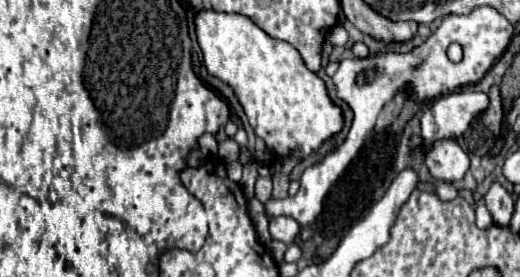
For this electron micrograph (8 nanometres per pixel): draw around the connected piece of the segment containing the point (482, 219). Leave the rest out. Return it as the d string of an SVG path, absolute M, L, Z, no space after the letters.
M478 201L476 203L476 225L480 227L480 229L486 229L486 227L490 227L494 221L492 221L492 215L488 213L488 209L484 207L484 203L482 201Z

